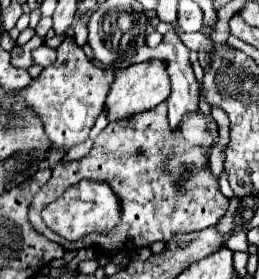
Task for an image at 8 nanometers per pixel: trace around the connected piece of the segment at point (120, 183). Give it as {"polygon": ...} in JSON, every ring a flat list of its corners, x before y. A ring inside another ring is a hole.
{"polygon":[[163,101,155,109,137,113,131,119,109,123,99,137,93,141,93,149,81,161,73,161,69,165,57,163,51,179,41,187,29,207,29,221,33,229,47,239,61,243,63,249,81,249,91,247,95,239,107,241,99,249,143,249,153,241,169,243,175,233,191,233,201,231,205,227,215,225,227,211,229,199,219,191,217,179,205,167,207,149,217,137,217,125,211,123,201,111,189,113,183,117,179,133,173,133,167,123,167,103],[189,167,193,169,193,177,185,183,185,187,177,189,177,179,181,171],[91,179,91,181,109,181,121,199,121,223,113,231,113,237,91,235,83,241,69,243,57,237,41,219,41,211,47,203,53,203,61,193,65,193,73,183]]}

